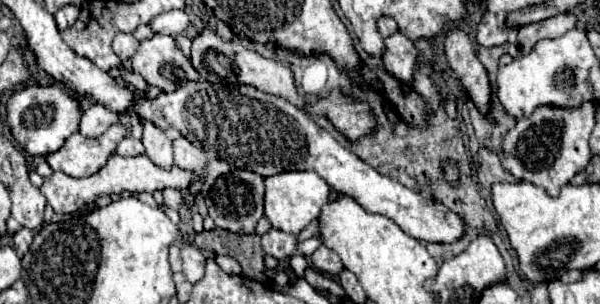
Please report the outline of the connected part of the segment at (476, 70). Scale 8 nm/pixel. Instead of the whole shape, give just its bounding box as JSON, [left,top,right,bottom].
[445,27,491,113]

